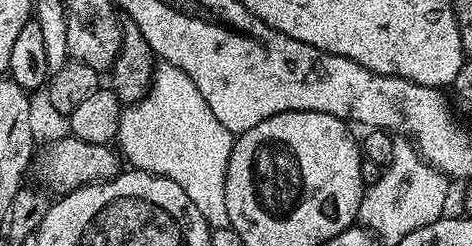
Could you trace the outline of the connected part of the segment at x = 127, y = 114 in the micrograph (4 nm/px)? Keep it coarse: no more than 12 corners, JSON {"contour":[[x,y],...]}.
{"contour":[[182,68],[120,115],[127,165],[230,226],[234,136]]}

